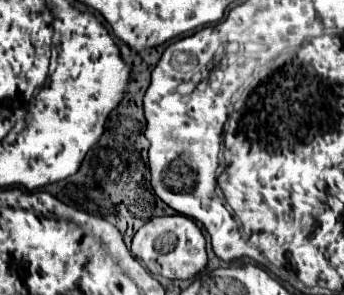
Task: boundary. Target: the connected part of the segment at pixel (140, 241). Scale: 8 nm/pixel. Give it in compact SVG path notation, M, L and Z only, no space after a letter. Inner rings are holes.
M183 215L169 217L153 217L149 219L133 237L131 253L141 259L153 275L161 275L167 279L195 279L207 267L205 253L205 237L193 219Z

